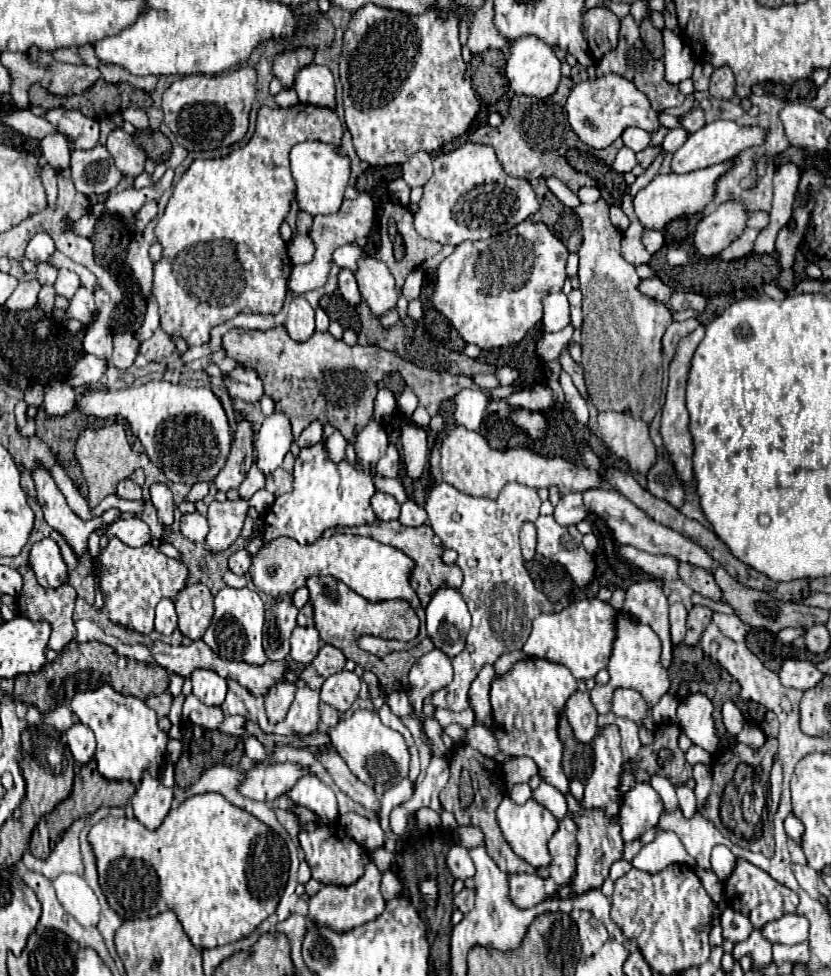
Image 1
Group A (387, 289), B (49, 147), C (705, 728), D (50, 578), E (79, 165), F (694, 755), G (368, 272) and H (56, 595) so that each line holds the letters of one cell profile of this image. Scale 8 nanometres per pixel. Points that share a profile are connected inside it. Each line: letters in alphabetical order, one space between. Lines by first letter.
A G
B
C
D
E
F
H

